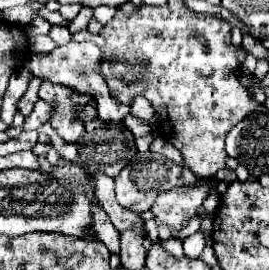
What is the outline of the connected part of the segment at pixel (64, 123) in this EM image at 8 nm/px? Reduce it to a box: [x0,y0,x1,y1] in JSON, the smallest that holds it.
[38,81,92,143]

